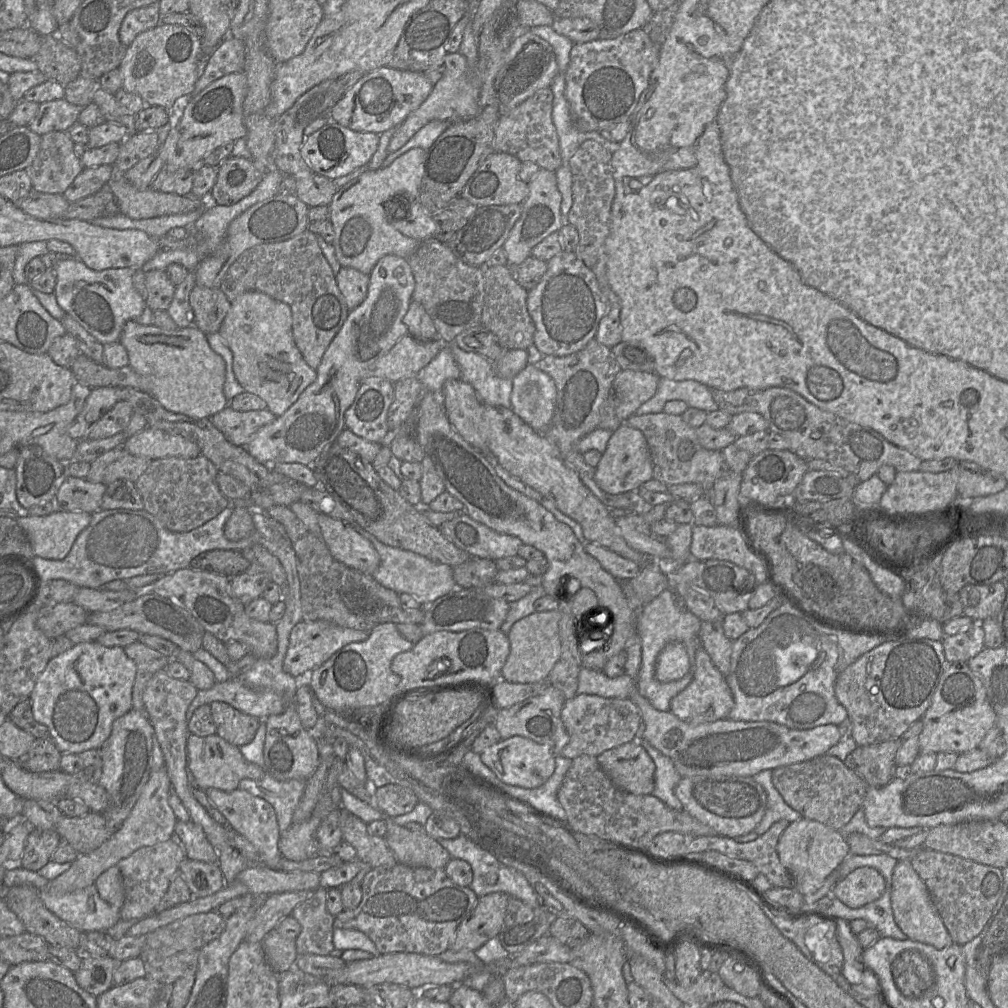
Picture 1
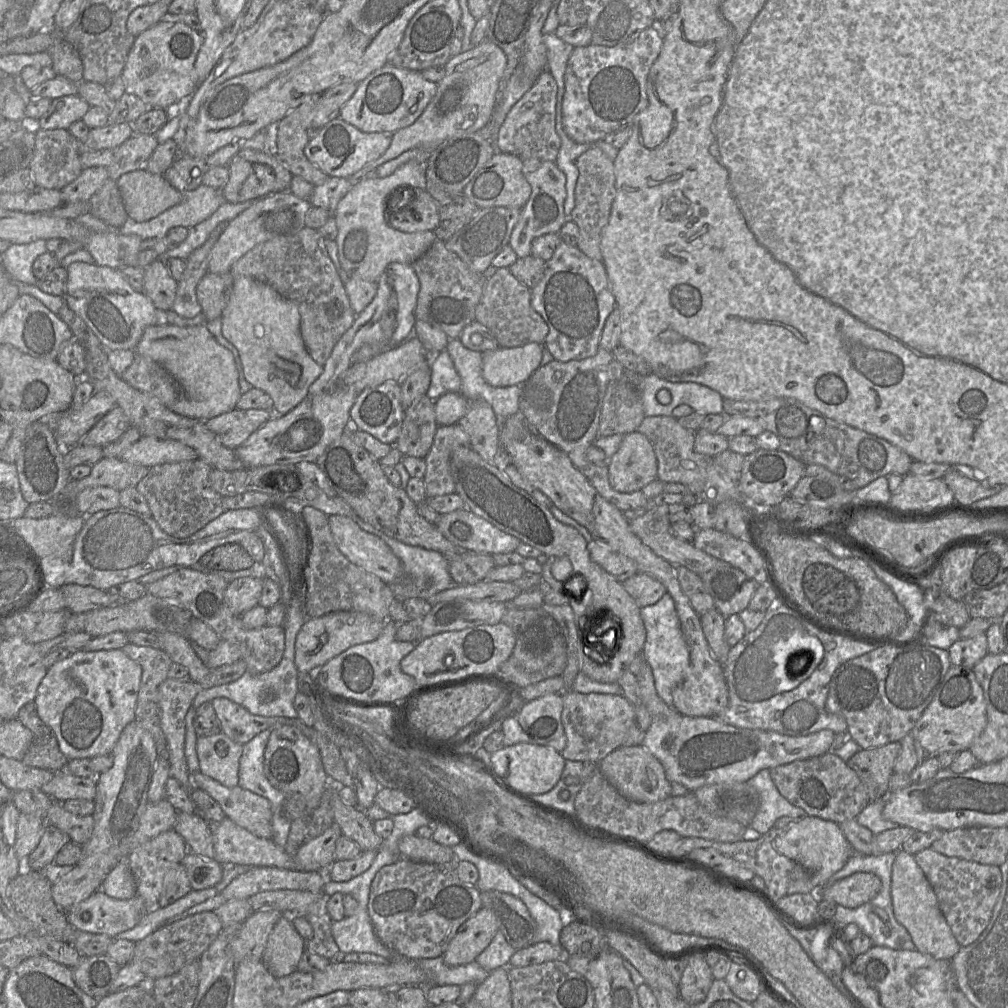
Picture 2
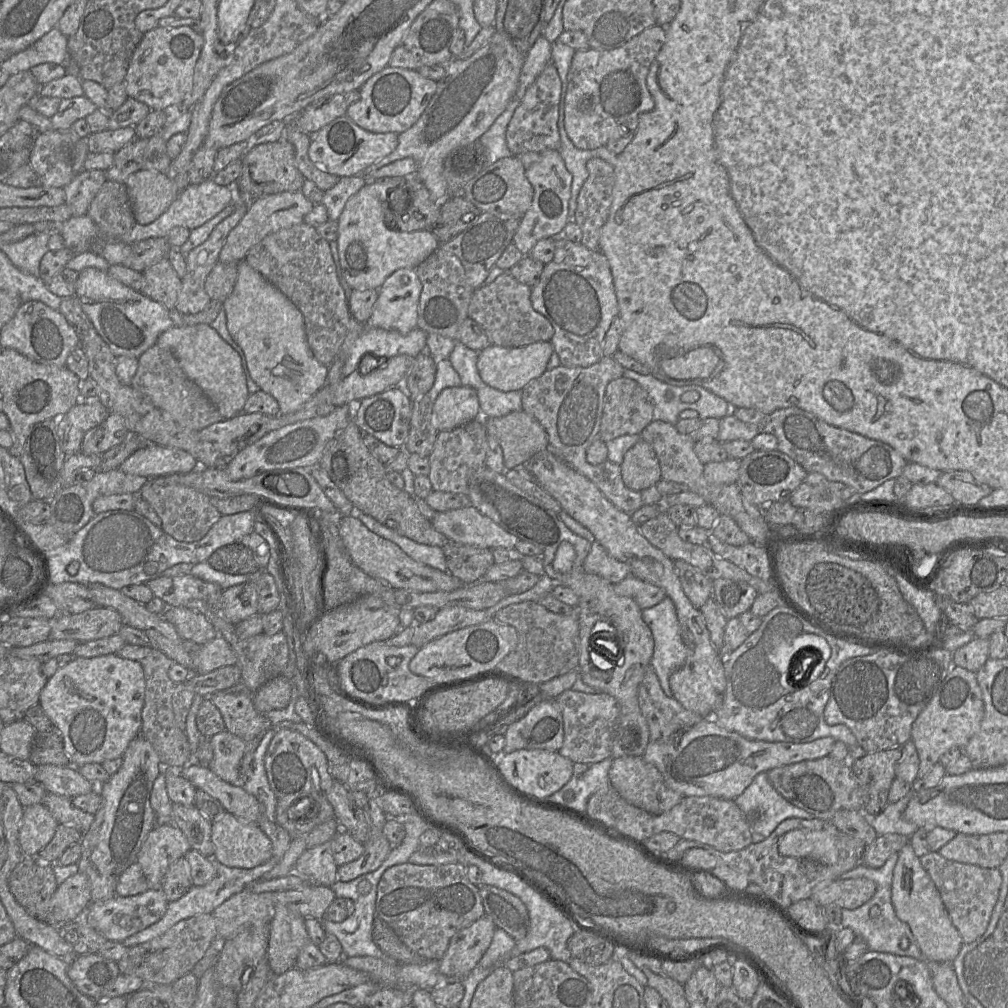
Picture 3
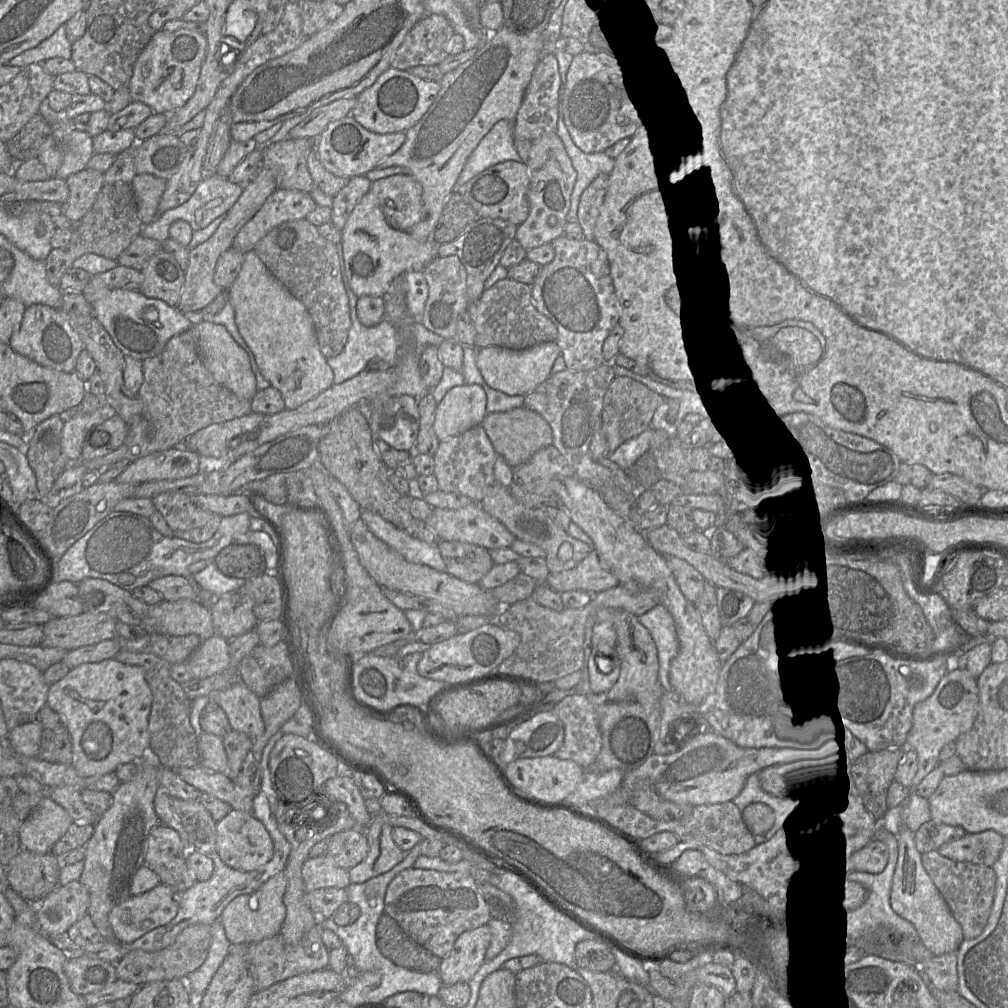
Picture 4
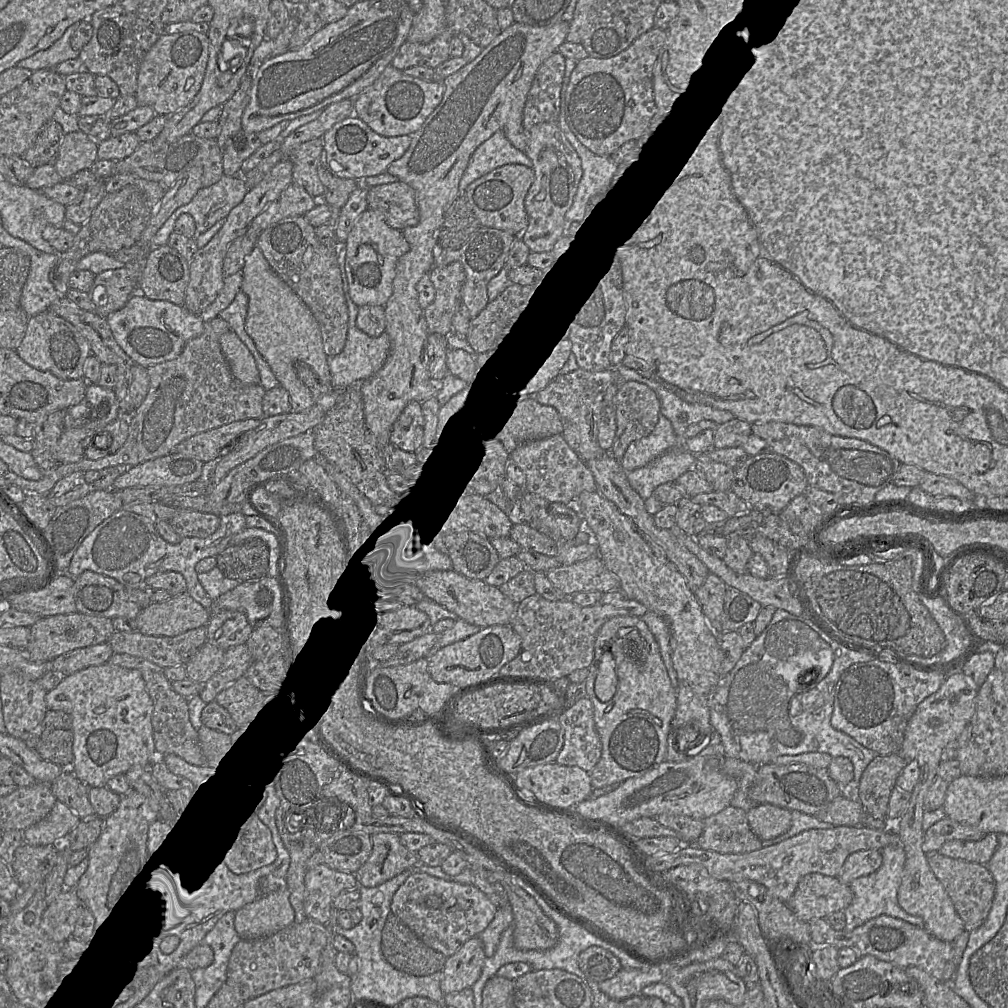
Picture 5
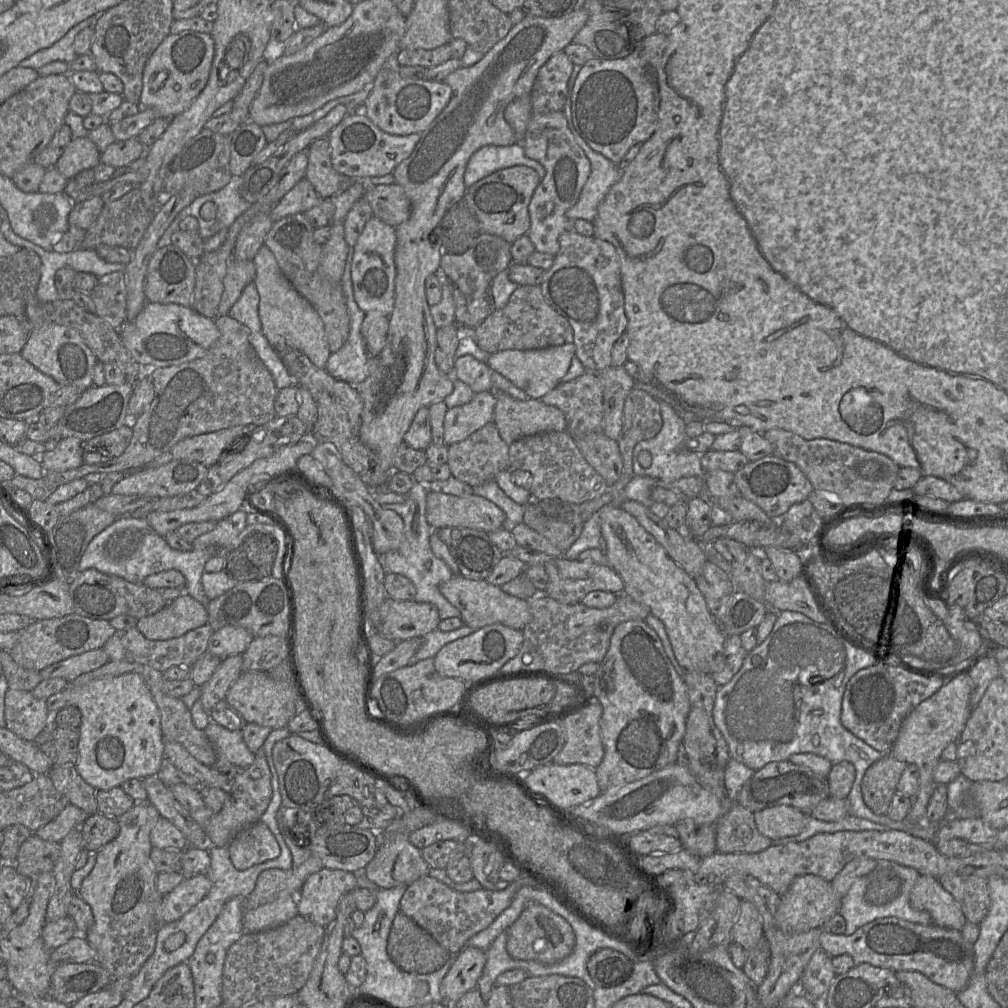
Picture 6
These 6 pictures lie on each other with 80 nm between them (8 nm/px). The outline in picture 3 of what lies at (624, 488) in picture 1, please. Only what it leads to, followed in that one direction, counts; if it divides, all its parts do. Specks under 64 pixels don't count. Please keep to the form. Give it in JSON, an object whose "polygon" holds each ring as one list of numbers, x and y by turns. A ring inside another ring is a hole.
{"polygon":[[642,438,625,453,620,467,624,484,635,491,656,485,661,479,656,453]]}

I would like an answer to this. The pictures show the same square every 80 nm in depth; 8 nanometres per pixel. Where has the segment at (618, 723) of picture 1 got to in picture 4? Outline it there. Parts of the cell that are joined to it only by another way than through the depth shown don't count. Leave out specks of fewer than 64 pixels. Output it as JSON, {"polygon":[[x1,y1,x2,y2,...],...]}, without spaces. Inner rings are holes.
{"polygon":[[575,694,563,698,553,711,564,726,564,741,554,755,588,768,602,750,602,736,594,705,586,695]]}

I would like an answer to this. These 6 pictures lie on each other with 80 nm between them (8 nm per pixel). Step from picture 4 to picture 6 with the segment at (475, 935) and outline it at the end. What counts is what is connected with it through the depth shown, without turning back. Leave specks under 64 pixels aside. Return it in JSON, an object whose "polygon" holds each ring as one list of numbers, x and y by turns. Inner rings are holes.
{"polygon":[[465,945,442,980,442,1002,454,1004,466,992,476,989,485,963,486,951]]}

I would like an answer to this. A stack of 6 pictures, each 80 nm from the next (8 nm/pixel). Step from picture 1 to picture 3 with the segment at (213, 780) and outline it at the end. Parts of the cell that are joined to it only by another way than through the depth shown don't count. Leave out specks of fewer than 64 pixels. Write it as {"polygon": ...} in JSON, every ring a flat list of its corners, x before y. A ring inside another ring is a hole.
{"polygon":[[227,730,209,739,214,752,213,760,208,765,209,769,226,782,237,783,246,741]]}

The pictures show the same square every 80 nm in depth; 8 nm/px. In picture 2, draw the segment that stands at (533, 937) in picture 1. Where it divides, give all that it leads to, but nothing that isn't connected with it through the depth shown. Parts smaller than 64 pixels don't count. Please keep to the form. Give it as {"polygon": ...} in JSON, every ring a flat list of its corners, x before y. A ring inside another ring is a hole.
{"polygon":[[499,891,481,892,481,898,482,906,495,913,498,930,515,950,532,944,536,922,522,900]]}

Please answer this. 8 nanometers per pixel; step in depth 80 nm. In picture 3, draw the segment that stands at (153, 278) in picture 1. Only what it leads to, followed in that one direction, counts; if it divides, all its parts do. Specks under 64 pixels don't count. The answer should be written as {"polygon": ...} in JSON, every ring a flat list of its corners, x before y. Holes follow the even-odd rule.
{"polygon":[[167,257,149,266,142,273,144,284,141,293,163,304,168,310,175,309,182,281]]}

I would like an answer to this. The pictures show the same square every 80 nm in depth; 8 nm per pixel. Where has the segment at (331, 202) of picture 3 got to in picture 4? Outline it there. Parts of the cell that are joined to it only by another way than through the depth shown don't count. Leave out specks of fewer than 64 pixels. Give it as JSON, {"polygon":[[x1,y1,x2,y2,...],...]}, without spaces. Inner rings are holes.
{"polygon":[[365,176,350,178,348,184,333,197,331,221,342,230,355,206,371,189,372,182]]}

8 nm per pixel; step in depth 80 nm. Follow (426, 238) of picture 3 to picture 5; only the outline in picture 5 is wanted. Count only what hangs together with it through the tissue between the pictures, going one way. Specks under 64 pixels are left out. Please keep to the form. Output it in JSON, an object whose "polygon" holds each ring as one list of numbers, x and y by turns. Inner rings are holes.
{"polygon":[[368,208,355,221,345,244,345,267,352,300,359,307,367,304,385,306,393,292,393,281,396,276,396,265,398,259,409,250,409,244,402,231,390,227,379,213]]}

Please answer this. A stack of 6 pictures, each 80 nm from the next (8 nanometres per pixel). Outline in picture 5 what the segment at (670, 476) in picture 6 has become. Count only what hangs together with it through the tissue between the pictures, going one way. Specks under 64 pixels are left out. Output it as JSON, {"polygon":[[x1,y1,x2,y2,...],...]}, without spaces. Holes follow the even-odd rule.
{"polygon":[[659,413,658,422,653,431,633,441,620,461,622,468,628,473,647,465,649,462,676,447,682,442,674,432,672,423]]}

